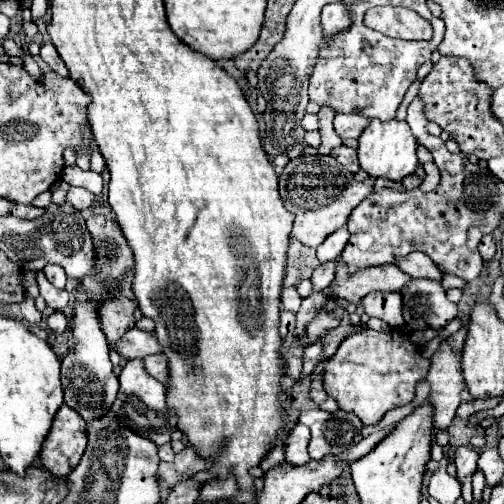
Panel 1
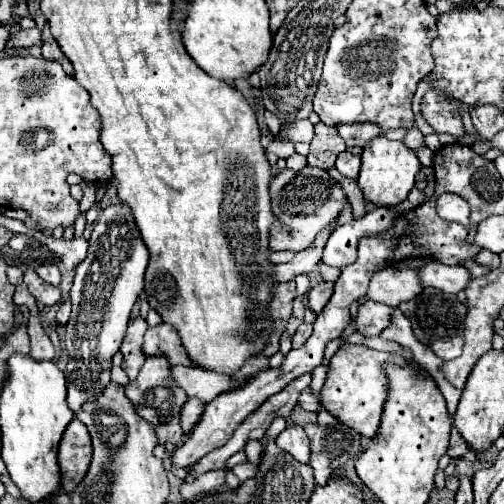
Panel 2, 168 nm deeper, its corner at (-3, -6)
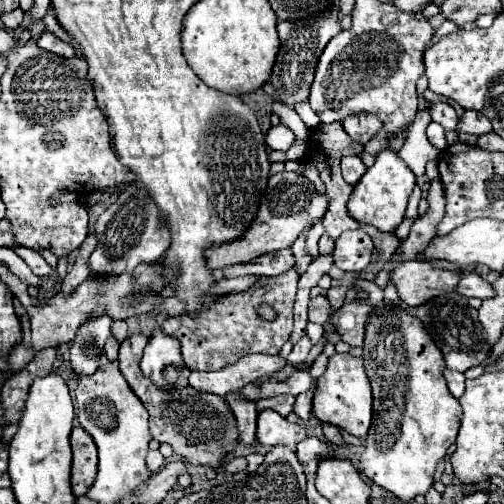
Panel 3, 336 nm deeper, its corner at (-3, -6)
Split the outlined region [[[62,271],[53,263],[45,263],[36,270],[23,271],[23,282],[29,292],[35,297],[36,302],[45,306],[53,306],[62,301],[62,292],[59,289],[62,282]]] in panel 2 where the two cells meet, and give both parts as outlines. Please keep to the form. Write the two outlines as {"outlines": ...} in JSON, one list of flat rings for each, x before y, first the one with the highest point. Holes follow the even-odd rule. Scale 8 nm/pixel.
{"outlines":[[[45,263,39,266,39,268,36,268,36,271,42,280,45,280,45,282,48,282,52,286,58,287,60,282,62,282,62,271,59,271,59,267,56,264]],[[25,270,22,273,23,282,25,282,29,292,35,297,36,302,40,302,45,306,53,306,62,301,62,292,59,287,52,286,42,280,37,275,36,270]]]}

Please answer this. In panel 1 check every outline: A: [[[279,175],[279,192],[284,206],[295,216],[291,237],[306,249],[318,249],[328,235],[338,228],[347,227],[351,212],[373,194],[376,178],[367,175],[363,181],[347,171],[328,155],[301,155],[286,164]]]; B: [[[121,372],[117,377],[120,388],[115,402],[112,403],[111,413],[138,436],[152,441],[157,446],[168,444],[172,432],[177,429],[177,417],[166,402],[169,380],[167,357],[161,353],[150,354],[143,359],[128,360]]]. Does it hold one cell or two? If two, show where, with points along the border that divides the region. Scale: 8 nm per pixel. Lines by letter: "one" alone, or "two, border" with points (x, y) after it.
A: one
B: two, border (142, 359), (143, 368), (154, 378), (166, 385)

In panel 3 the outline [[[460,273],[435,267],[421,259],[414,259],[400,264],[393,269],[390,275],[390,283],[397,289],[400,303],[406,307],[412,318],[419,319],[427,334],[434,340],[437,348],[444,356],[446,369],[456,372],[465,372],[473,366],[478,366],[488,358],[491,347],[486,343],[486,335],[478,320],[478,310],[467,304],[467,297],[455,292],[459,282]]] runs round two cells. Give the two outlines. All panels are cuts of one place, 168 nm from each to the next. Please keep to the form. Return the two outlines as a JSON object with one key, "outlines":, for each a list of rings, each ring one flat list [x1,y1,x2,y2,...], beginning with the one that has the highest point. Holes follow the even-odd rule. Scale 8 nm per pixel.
{"outlines":[[[421,259,400,264,393,269,390,283,397,289,400,303,405,307,420,306,436,296,455,291,460,273,435,267]],[[453,291,429,299,420,306,406,307,412,318,422,322,427,334,441,350,446,369,462,373,484,362,491,353,491,347,486,343,486,335,478,320,478,310,469,306,467,299]]]}

